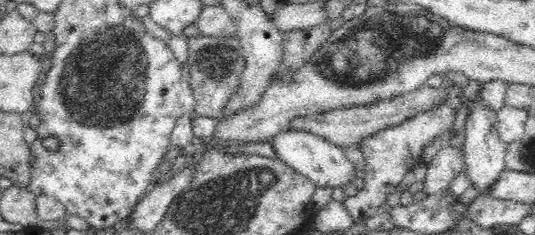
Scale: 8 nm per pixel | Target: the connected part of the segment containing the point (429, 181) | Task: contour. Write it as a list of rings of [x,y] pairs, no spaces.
[[[449,147],[437,151],[427,165],[423,179],[423,190],[427,194],[437,194],[445,190],[454,179],[465,171],[463,147]]]

